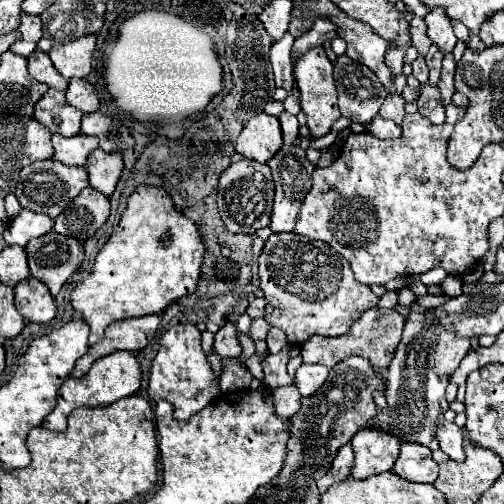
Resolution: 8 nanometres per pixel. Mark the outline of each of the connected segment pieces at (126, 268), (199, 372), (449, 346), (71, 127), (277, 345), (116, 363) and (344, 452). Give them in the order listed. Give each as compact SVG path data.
M138 186L130 194L118 230L98 252L90 276L76 284L72 306L90 326L88 342L94 344L106 326L118 320L162 312L168 304L196 290L204 244L198 226L174 208L164 188Z
M178 324L164 332L160 340L160 350L152 362L148 388L150 398L154 402L168 400L174 406L174 418L184 422L190 420L202 408L206 408L212 402L212 398L220 394L219 381L214 380L212 368L208 366L208 360L202 352L200 330L194 324Z
M420 304L412 306L408 314L408 322L404 326L402 340L396 348L396 354L388 366L388 388L386 388L386 400L388 400L388 410L378 410L374 418L368 420L368 424L376 426L380 430L392 432L398 436L402 442L418 442L428 446L430 450L438 450L438 440L436 440L436 424L442 420L444 406L442 400L446 386L448 386L448 376L458 368L460 360L466 356L470 350L470 340L456 336L456 332L448 332L442 324L432 324L426 326L426 314L434 312L432 308L424 308Z
M48 90L42 100L34 108L34 118L44 124L52 134L60 136L76 136L80 134L80 120L82 112L78 108L72 108L64 92L60 90Z
M272 328L272 330L268 332L268 336L266 336L266 342L268 342L268 352L270 352L270 354L280 352L280 348L282 348L284 344L288 344L286 334L284 334L284 330L280 330L280 328Z
M112 352L112 356L102 356L100 360L96 360L96 364L92 364L90 372L84 378L68 378L62 384L58 394L58 404L52 410L52 414L46 416L44 426L50 430L64 430L66 418L72 410L80 406L92 406L92 404L106 406L120 398L132 396L140 390L140 382L142 382L142 370L134 352Z
M344 444L338 450L338 454L336 454L336 458L334 458L332 468L328 470L328 474L318 480L318 490L320 492L326 492L334 482L342 482L350 474L350 470L352 470L352 460L354 460L352 446L350 444Z

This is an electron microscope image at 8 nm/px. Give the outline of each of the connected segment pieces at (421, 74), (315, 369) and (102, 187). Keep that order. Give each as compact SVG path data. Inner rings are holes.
M418 56L414 62L412 62L412 74L418 78L418 82L420 84L424 84L424 82L428 82L428 66L426 66L426 60L422 58L422 56Z
M302 364L296 370L296 386L302 396L312 396L328 378L328 368L326 366L310 366Z
M96 148L90 156L88 156L88 164L86 170L90 174L90 186L96 188L98 192L102 192L104 196L112 196L112 192L116 190L116 184L122 176L122 154L108 154L100 148Z

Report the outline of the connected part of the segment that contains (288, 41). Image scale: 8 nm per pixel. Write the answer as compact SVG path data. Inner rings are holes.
M286 32L280 40L276 40L272 44L272 50L270 50L270 62L274 68L276 84L286 88L288 92L292 90L292 82L294 82L294 76L292 76L292 44L294 44L294 40L296 38L290 32Z

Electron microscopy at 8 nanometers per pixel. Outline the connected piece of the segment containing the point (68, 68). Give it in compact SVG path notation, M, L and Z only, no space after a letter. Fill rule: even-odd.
M82 36L50 52L56 70L66 78L88 78L92 70L92 52L96 48L96 36Z

